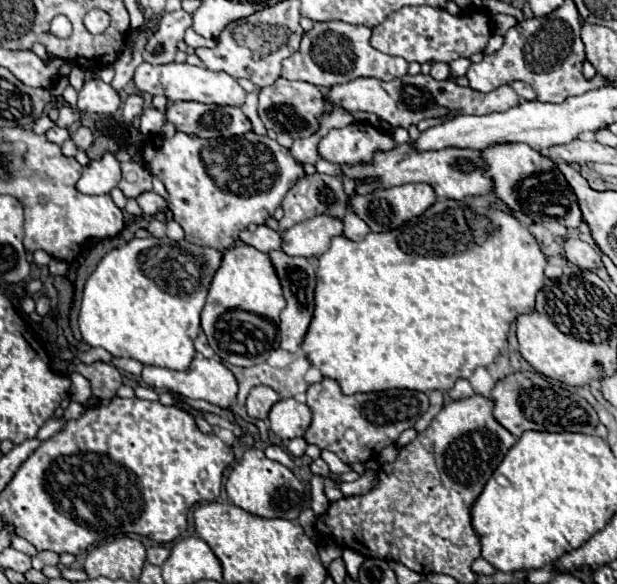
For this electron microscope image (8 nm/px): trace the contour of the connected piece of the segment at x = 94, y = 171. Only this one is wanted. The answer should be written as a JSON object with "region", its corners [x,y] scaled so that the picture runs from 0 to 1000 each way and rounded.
{"region":[[[172,262],[162,276],[146,276],[133,289],[133,303],[123,313],[123,324],[136,334],[169,334],[191,317],[194,303],[194,279],[185,265]]]}

